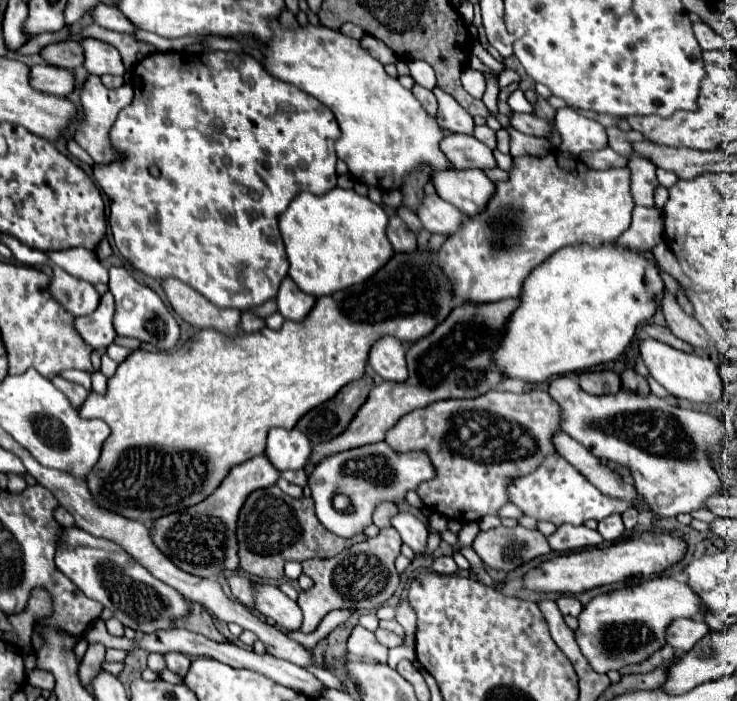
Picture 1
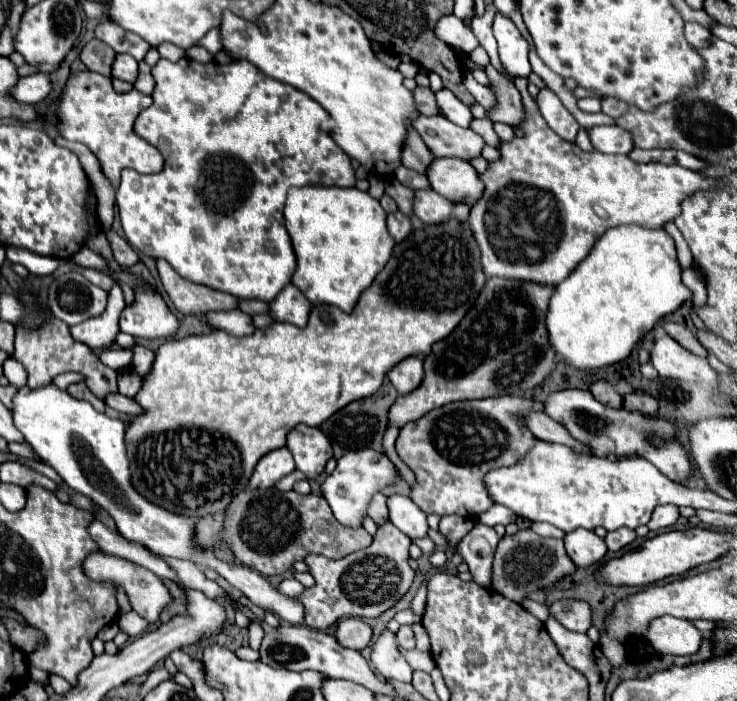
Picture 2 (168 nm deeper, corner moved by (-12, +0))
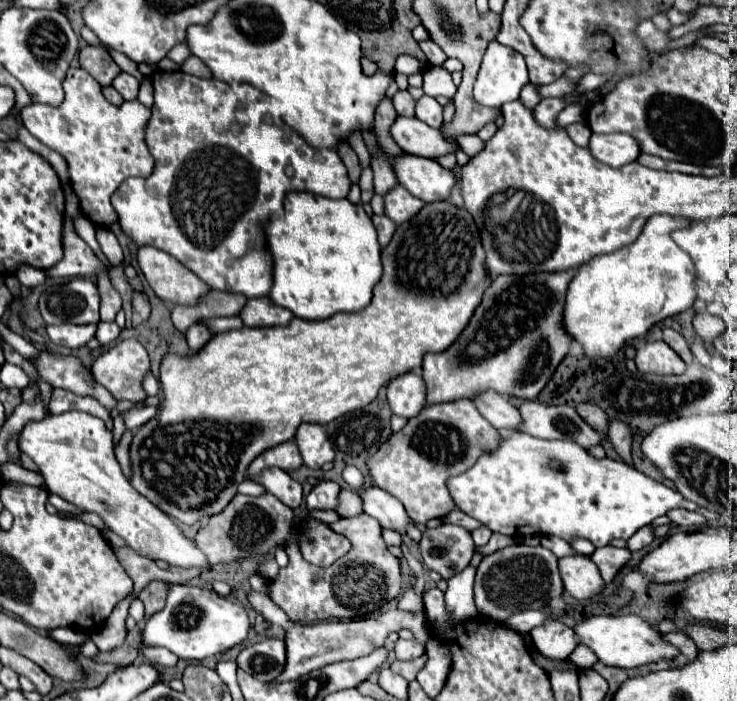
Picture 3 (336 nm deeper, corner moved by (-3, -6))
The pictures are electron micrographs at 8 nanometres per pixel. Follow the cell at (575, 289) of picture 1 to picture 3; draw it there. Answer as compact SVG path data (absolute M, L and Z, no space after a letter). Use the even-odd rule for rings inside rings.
M653 215L635 243L577 269L567 291L565 327L583 345L585 355L611 357L625 341L643 337L655 323L693 307L697 271L691 257L671 239L673 231L689 225L683 217Z

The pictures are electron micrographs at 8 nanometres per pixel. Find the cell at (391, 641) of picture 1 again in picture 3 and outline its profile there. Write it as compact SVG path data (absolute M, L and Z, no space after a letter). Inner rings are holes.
M399 639L395 643L395 655L399 661L409 661L409 659L417 659L421 655L425 655L425 645L421 645L419 641L405 641Z

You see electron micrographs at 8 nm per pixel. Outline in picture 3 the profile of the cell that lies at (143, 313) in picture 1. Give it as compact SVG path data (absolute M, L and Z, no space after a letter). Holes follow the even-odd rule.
M99 321L95 339L99 341L99 345L109 345L111 341L115 341L119 337L119 333L121 333L121 329L115 323L103 323L103 321Z

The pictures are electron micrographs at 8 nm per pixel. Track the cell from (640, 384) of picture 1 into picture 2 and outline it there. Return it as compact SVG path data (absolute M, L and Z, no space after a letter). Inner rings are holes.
M632 391L624 397L624 405L626 409L632 409L632 411L640 411L644 415L654 415L658 411L658 401L646 393L640 393L640 391Z

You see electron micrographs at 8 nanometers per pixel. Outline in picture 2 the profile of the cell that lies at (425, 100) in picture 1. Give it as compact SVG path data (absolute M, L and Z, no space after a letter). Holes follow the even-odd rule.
M416 87L414 89L414 99L416 99L416 107L418 107L418 111L422 115L432 117L432 115L440 113L438 105L436 105L436 95L434 95L432 89L428 89L428 87Z

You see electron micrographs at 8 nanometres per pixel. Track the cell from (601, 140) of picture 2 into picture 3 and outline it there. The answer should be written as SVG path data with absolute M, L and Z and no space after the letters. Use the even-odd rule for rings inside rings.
M609 133L609 135L591 135L589 143L591 153L605 165L617 169L635 161L641 155L639 143L627 133Z

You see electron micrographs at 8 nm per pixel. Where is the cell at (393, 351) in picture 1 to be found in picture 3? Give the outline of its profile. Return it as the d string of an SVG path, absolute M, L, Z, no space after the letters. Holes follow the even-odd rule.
M417 373L395 377L387 385L387 399L389 399L391 411L405 419L417 417L425 409L427 405L425 395L427 395L425 381Z

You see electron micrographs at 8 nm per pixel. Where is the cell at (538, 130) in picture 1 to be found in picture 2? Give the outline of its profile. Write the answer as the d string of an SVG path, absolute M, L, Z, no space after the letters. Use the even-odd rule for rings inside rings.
M486 65L486 75L492 79L492 91L498 97L498 105L490 111L490 119L518 127L526 119L520 91L508 79L498 75L492 65Z

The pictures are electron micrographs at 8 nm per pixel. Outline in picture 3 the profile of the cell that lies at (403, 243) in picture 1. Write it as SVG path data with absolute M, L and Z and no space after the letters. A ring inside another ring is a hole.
M373 215L371 221L373 221L373 227L377 229L379 245L381 245L381 247L387 247L387 243L391 241L391 237L393 237L397 225L395 225L389 217L385 217L385 215Z

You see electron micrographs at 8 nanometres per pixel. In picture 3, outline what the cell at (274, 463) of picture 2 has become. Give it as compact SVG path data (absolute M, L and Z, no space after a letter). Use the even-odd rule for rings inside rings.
M291 439L289 443L275 445L275 449L263 451L259 457L255 457L253 463L249 465L249 471L261 471L263 467L279 467L279 469L291 471L301 465L303 465L303 459L301 459L299 447L295 439Z

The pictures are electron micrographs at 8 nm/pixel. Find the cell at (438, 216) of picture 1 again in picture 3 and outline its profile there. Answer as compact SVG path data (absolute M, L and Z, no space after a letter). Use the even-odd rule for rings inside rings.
M395 185L389 193L385 193L383 199L385 199L385 215L397 225L411 219L411 215L415 215L425 205L421 199L415 199L411 193L407 193L401 185Z

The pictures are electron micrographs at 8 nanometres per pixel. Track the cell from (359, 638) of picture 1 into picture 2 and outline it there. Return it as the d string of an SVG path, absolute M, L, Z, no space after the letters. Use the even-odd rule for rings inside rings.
M382 631L382 635L376 639L376 643L372 645L370 661L382 677L398 679L404 683L412 681L412 667L402 657L396 643L396 635L390 631Z

